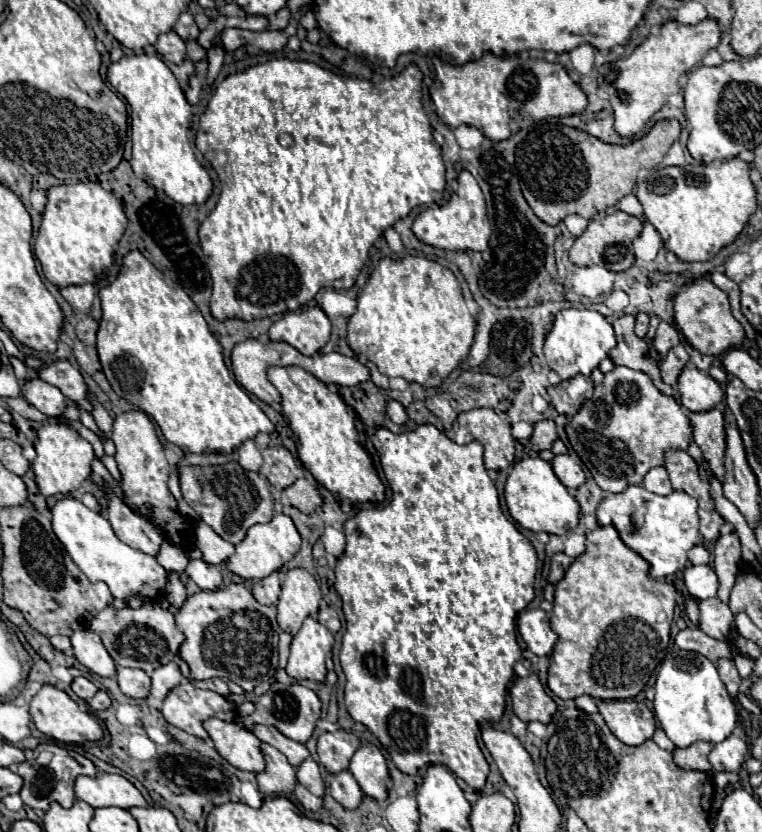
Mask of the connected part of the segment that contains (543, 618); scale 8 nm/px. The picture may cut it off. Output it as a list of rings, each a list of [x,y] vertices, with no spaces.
[[[540,608],[518,614],[518,632],[536,656],[550,656],[558,642],[558,634],[550,628],[548,614]]]

